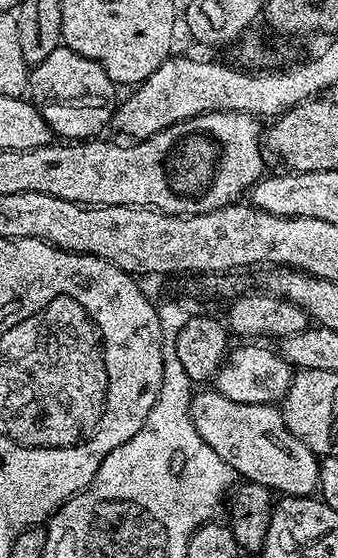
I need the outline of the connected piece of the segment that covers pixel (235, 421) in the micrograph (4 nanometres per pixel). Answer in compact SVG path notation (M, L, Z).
M202 389L190 400L190 420L196 427L196 433L204 437L212 449L216 449L216 454L224 457L224 461L234 470L235 476L241 477L245 482L264 485L272 493L281 493L283 496L304 495L313 496L318 491L318 465L319 456L300 441L284 425L282 412L277 406L261 403L260 405L244 405L240 401L228 401L217 389Z

